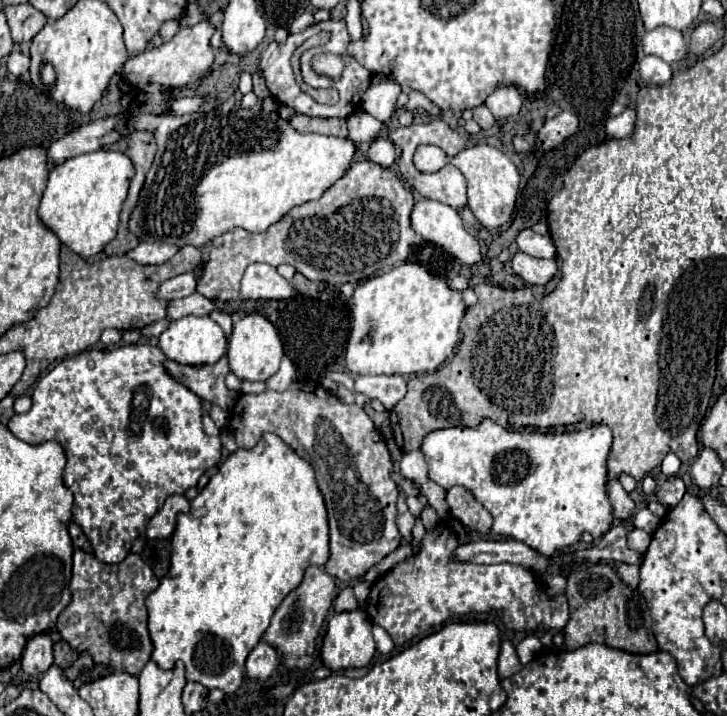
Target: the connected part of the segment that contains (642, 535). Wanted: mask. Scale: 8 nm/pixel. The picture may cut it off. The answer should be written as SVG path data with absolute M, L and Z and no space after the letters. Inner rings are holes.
M634 530L628 536L628 548L630 550L636 550L636 552L644 554L648 550L648 544L650 544L650 536L644 530Z

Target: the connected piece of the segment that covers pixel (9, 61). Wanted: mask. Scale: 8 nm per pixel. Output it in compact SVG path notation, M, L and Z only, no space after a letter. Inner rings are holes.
M12 52L12 54L6 58L6 68L8 68L8 72L12 72L14 76L22 76L24 72L28 72L28 64L30 64L30 58L24 56L22 52Z

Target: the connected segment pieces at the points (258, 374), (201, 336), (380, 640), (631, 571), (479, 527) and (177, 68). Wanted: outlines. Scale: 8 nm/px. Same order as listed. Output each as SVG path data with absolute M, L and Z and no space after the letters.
M252 312L240 318L238 322L234 322L234 332L230 336L230 346L228 346L228 362L230 362L230 372L234 372L240 380L250 380L250 382L268 380L268 376L278 372L282 356L284 348L280 336L266 316Z
M182 316L172 320L170 326L158 336L158 346L162 352L180 364L214 364L226 354L226 336L222 328L210 316Z
M372 626L372 632L374 632L374 640L376 640L376 648L382 652L382 654L390 654L394 644L392 644L392 638L388 636L388 632L380 626Z
M620 564L618 572L620 572L620 578L626 584L632 584L632 588L638 586L638 576L640 576L640 566L638 564Z
M452 486L446 490L446 501L452 515L466 528L480 534L488 534L492 528L492 516L488 510L474 498L474 494L464 486Z
M200 22L196 26L184 26L178 30L178 34L160 44L158 48L144 50L136 56L130 56L122 68L122 76L136 88L146 86L148 82L162 84L164 88L176 88L186 86L188 82L200 78L214 62L214 54L210 48L210 36L214 34L214 26L210 22Z

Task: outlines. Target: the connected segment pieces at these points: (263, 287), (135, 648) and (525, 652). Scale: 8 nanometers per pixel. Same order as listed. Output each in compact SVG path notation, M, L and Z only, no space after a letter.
M250 264L242 278L240 298L244 300L274 300L294 296L292 284L282 278L270 264Z
M76 548L70 580L72 602L60 612L56 630L76 652L88 652L96 664L106 664L118 672L138 676L154 650L148 634L148 610L144 600L158 584L160 580L154 576L152 568L134 552L120 564L106 564Z
M528 635L517 646L516 651L520 662L525 665L537 657L542 650L542 643L535 635Z

